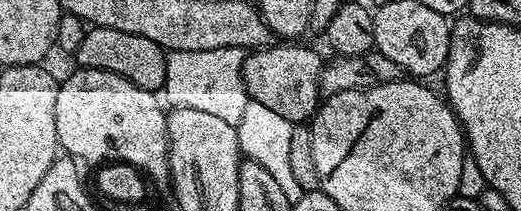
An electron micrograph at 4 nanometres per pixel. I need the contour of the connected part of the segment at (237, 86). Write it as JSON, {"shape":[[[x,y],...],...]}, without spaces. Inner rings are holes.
{"shape":[[[241,48],[180,50],[169,53],[166,58],[165,99],[170,99],[169,103],[173,107],[201,110],[236,126],[244,114],[248,99],[242,77],[243,59],[244,52]]]}

